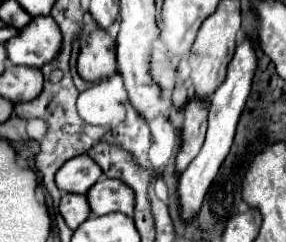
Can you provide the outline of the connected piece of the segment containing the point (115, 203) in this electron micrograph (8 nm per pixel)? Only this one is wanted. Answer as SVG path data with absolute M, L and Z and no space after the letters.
M100 178L86 192L86 198L92 214L96 216L104 216L110 212L122 212L126 216L132 216L134 212L134 192L120 180Z

